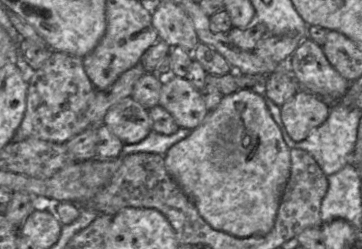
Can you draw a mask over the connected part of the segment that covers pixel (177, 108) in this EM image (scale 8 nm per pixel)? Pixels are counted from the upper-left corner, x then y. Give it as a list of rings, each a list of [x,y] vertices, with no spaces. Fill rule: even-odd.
[[[169,75],[163,80],[159,106],[168,111],[180,128],[199,126],[208,115],[200,91],[188,80]]]

